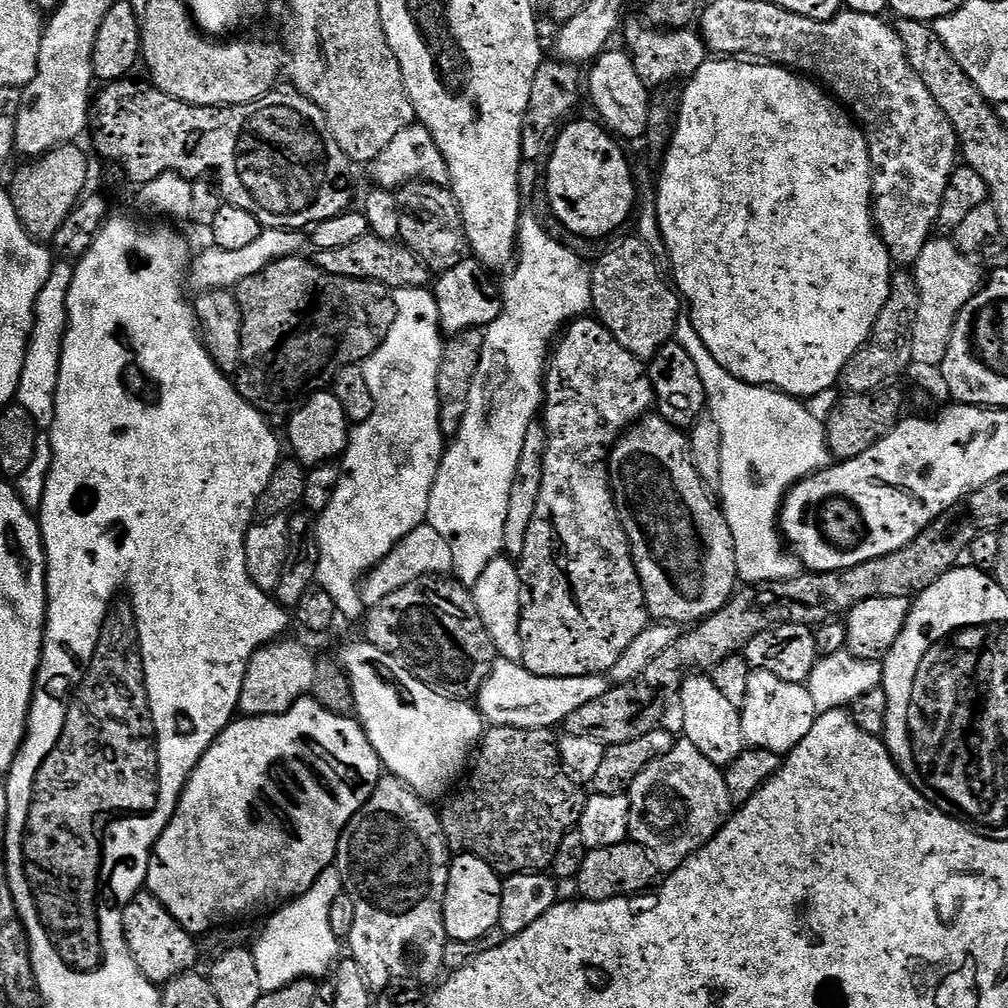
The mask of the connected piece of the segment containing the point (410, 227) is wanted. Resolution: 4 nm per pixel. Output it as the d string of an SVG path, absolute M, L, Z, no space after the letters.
M409 184L402 192L400 234L403 243L415 249L437 273L448 272L463 260L469 259L470 245L464 231L464 215L451 187L443 184Z

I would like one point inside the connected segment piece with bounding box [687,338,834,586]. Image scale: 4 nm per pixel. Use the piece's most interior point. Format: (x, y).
(770, 442)

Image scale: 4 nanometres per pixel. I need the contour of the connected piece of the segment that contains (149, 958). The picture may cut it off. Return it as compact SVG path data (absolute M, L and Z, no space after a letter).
M141 894L128 905L124 914L124 923L128 934L128 945L132 954L140 963L144 975L157 986L164 986L169 980L184 973L191 973L197 966L196 959L200 952L196 949L197 937L184 929L168 912L158 897L151 894Z

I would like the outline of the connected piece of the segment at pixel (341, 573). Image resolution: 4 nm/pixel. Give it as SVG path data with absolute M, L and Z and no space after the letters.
M397 288L394 295L394 326L380 343L380 349L362 364L376 410L370 419L351 429L347 451L342 456L340 485L319 517L320 525L314 533L320 545L317 585L330 594L345 619L361 619L365 615L362 593L365 576L427 521L430 496L446 447L446 433L440 428L440 367L444 362L446 336L440 326L436 293L428 288Z

